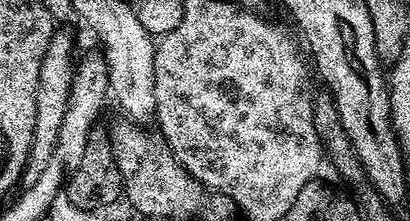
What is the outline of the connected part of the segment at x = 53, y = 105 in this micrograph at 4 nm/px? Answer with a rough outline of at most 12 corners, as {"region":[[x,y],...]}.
{"region":[[55,31],[36,90],[36,126],[22,171],[35,185],[63,125],[76,69],[71,34]]}

